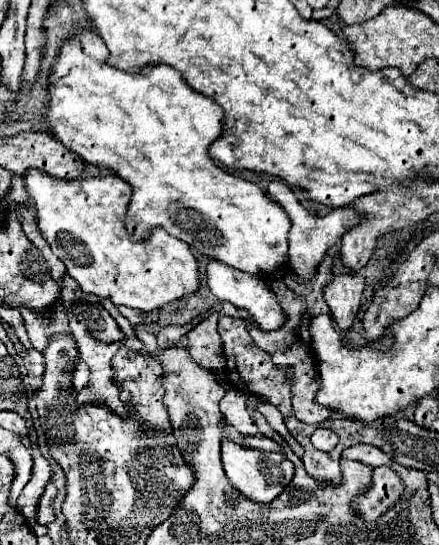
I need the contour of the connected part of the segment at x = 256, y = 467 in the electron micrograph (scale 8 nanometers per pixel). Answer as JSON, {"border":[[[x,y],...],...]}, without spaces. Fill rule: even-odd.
{"border":[[[223,424],[223,430],[229,430],[233,434],[233,438],[241,438],[241,442],[245,442],[245,446],[255,448],[255,450],[253,448],[243,448],[241,444],[235,444],[229,434],[223,436],[225,472],[227,472],[227,478],[231,480],[231,484],[237,490],[241,490],[241,494],[245,494],[247,498],[257,500],[261,504],[269,504],[271,500],[275,500],[293,478],[293,462],[283,452],[263,452],[263,450],[267,450],[267,438],[265,436],[243,438],[241,434],[237,434],[233,430],[233,426],[227,426],[227,424]]]}

